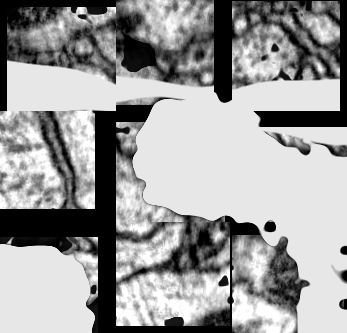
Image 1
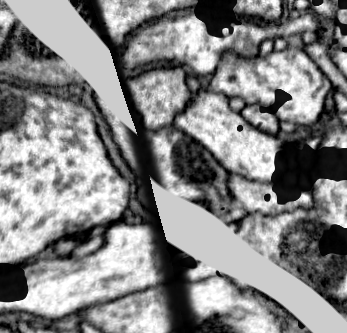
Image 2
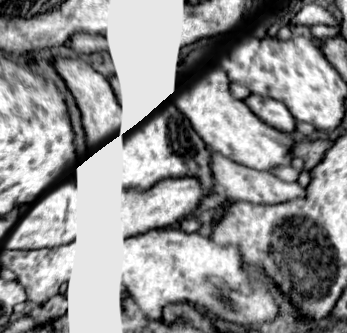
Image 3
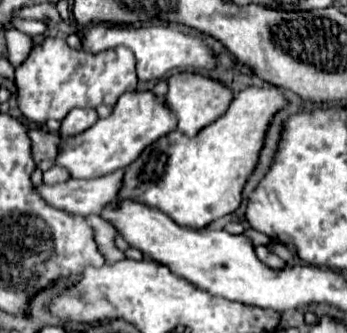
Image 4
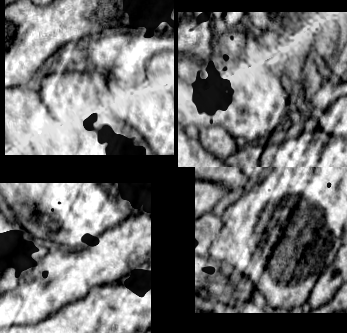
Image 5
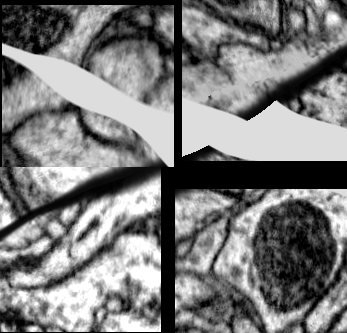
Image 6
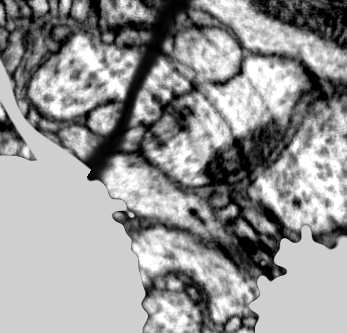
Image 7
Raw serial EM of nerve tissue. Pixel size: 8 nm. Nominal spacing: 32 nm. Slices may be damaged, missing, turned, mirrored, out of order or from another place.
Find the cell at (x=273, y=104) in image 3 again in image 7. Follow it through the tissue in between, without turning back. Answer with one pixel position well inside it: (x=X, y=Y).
(x=104, y=119)

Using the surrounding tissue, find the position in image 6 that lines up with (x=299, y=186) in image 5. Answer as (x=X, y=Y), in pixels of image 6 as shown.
(x=302, y=194)

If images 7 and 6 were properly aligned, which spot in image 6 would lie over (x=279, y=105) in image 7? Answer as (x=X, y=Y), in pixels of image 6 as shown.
(x=31, y=165)

